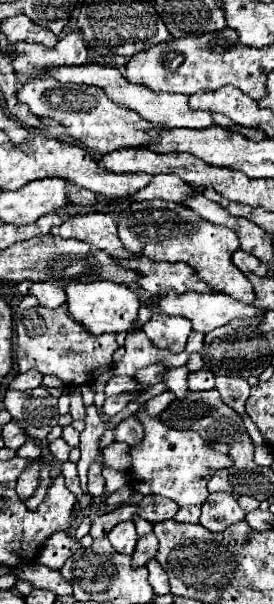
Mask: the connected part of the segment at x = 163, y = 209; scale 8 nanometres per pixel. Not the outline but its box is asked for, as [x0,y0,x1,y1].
[119,201,253,303]

